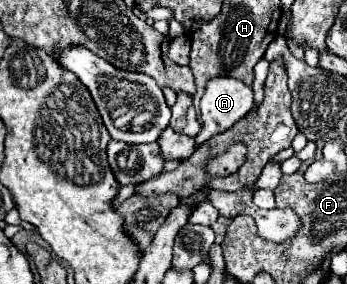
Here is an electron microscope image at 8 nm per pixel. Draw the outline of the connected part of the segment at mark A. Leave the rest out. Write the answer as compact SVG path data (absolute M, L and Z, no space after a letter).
M218 76L206 84L206 92L200 100L202 130L196 142L202 144L208 138L226 132L240 118L244 118L254 106L254 92L236 78Z

